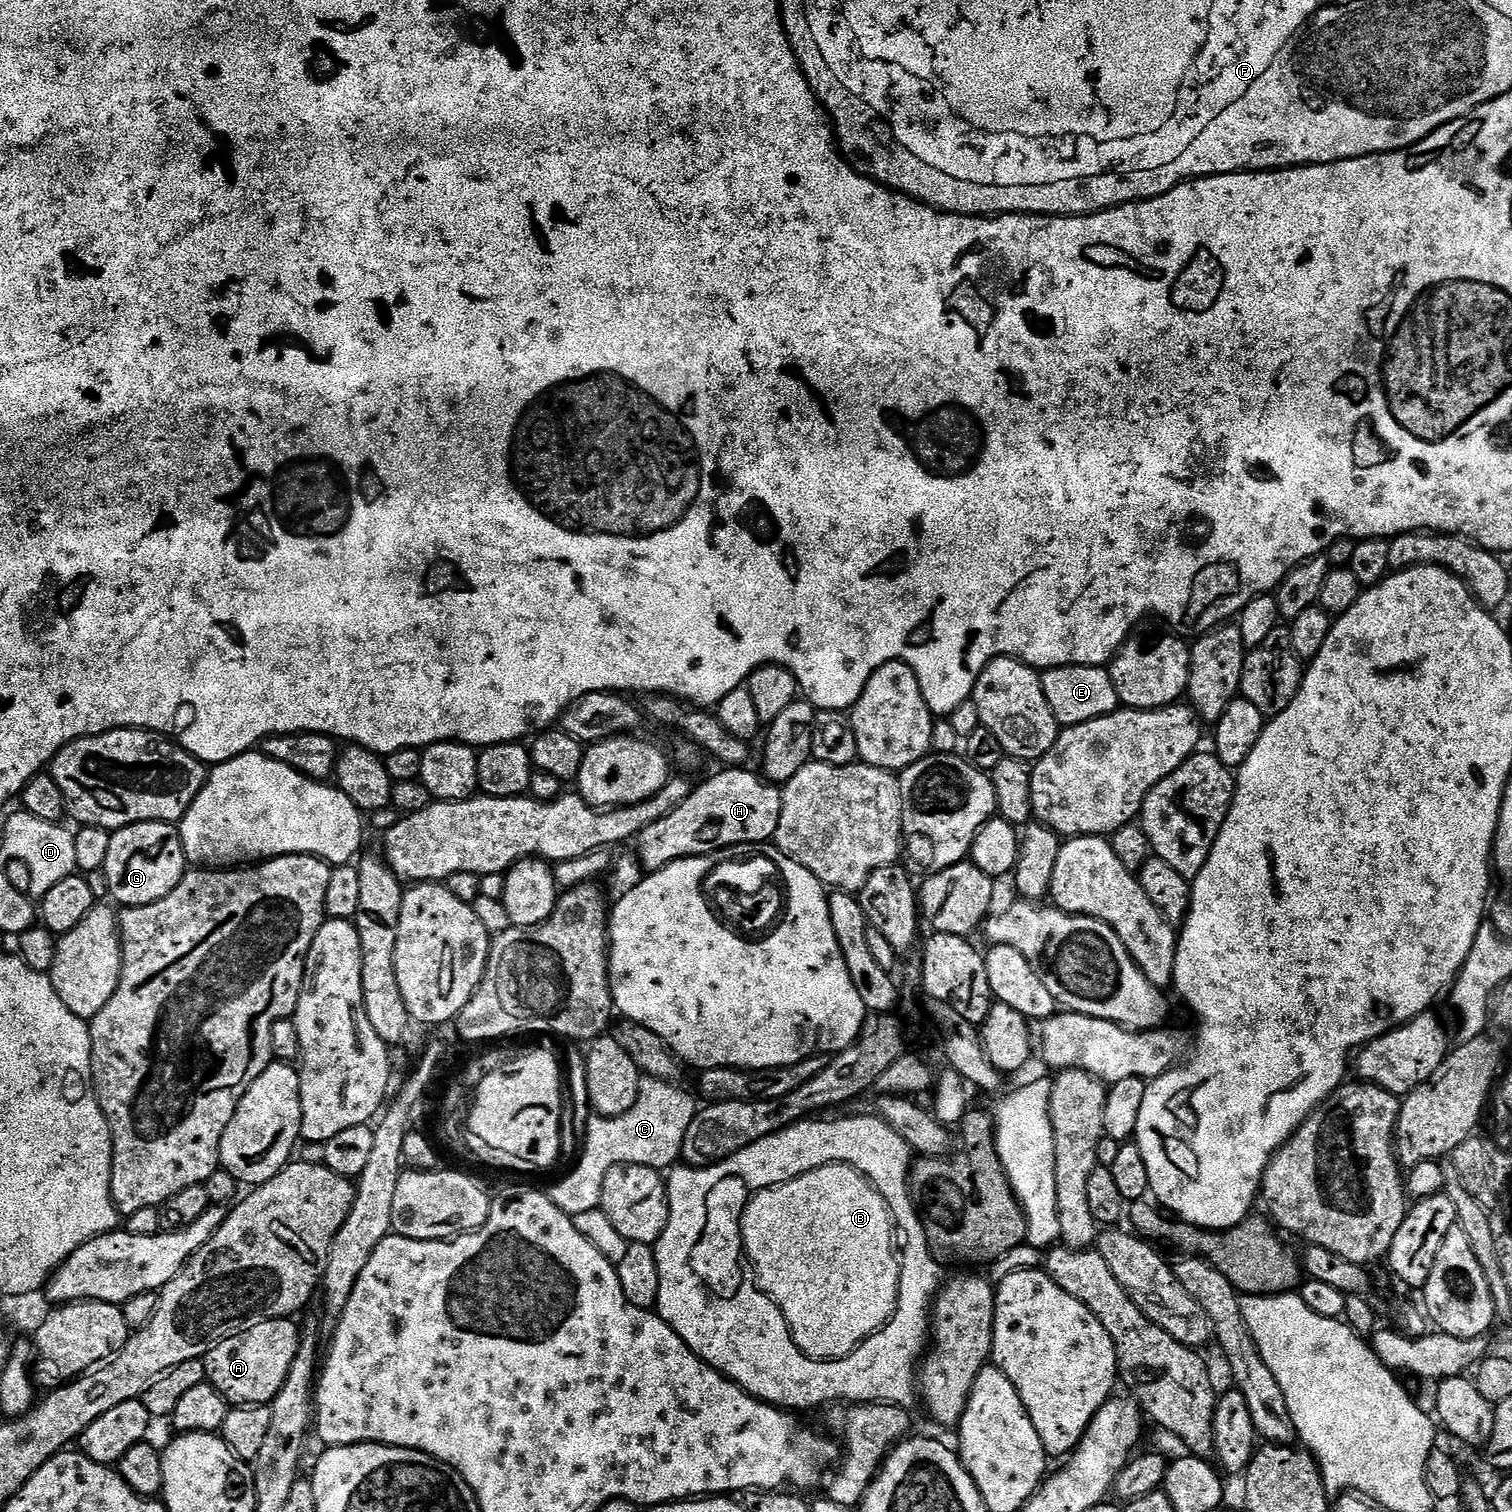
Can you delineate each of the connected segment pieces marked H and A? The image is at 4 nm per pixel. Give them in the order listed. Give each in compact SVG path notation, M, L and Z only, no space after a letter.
M725 767L717 776L709 778L705 784L697 783L692 789L690 798L678 806L678 810L670 810L666 818L658 818L642 830L638 837L640 844L640 864L645 873L657 872L679 860L691 856L710 856L721 852L724 848L732 848L735 844L766 844L775 837L778 830L778 818L782 814L781 789L777 785L766 782L763 775L748 772L743 767Z
M292 1318L263 1320L215 1344L203 1358L207 1383L213 1384L232 1406L271 1404L278 1390L282 1390L286 1374L290 1374L294 1354L298 1354L300 1328L296 1322Z

